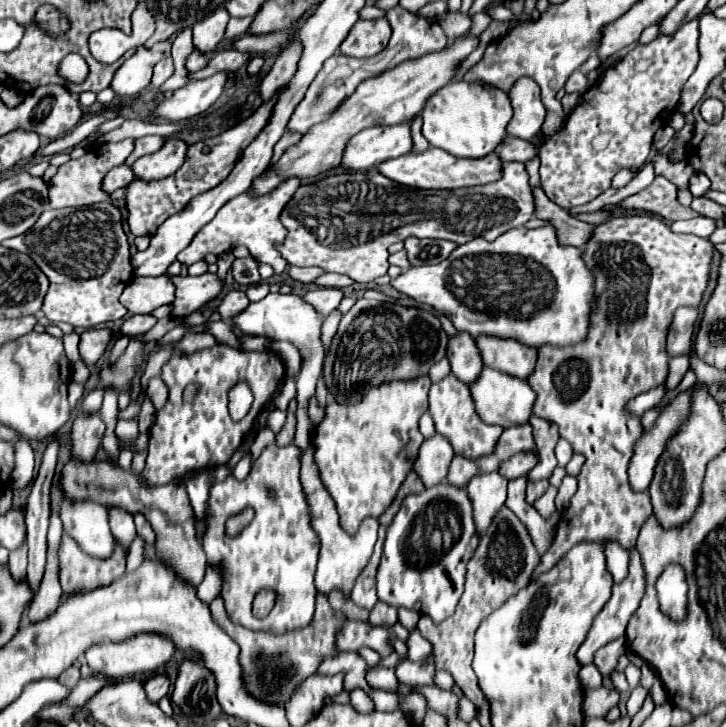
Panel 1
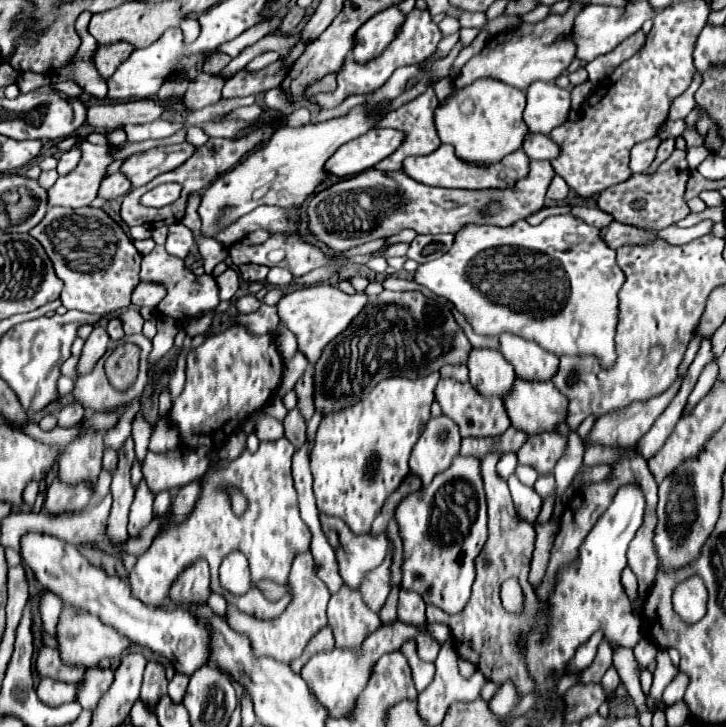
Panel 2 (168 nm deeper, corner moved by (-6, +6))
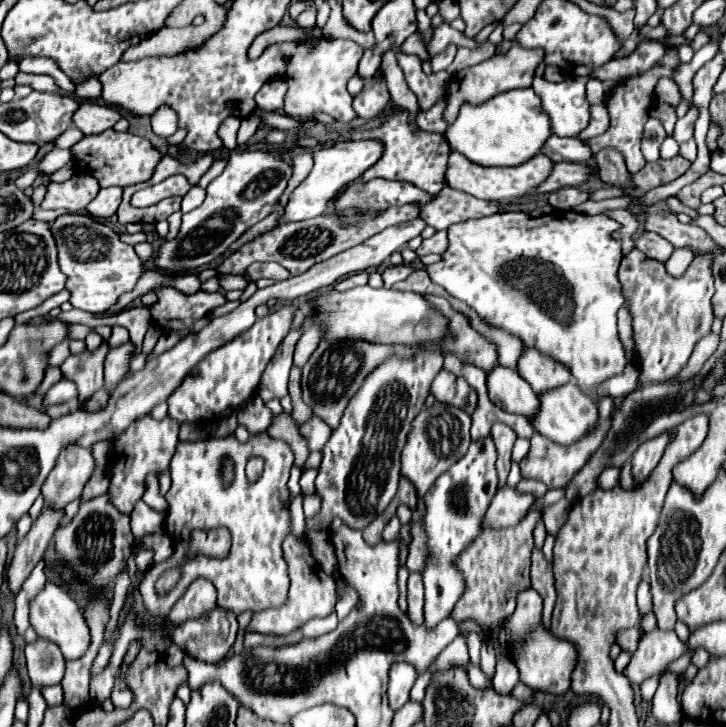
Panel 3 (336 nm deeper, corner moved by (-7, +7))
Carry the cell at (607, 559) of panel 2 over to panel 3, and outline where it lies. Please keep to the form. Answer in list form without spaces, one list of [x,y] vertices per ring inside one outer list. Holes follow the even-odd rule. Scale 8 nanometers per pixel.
[[[663,432],[637,448],[637,452],[633,454],[633,470],[631,470],[635,488],[637,488],[637,484],[641,484],[641,480],[649,478],[649,472],[653,472],[653,468],[657,468],[657,460],[661,460],[661,456],[667,448],[667,442],[669,442],[669,438]]]

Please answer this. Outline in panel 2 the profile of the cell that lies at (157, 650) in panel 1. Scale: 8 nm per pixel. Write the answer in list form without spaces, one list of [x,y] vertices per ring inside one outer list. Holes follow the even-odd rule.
[[[70,605],[62,607],[58,625],[56,625],[56,639],[58,639],[58,651],[60,651],[60,659],[68,665],[96,665],[96,661],[108,657],[120,657],[124,651],[128,651],[128,647],[132,645],[132,641],[128,641],[128,637],[116,633],[112,627],[104,625],[102,621],[98,621],[98,617],[86,613],[86,611],[78,611]]]

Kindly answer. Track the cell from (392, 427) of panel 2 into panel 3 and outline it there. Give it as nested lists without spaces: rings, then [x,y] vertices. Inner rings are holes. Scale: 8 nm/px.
[[[421,352],[419,356],[415,356],[415,360],[389,358],[367,376],[357,396],[353,396],[353,400],[345,408],[339,428],[333,430],[333,436],[321,450],[323,460],[315,478],[315,490],[321,496],[321,510],[315,518],[305,520],[307,530],[327,530],[333,518],[341,518],[353,530],[363,530],[389,506],[401,478],[401,450],[413,428],[417,412],[421,412],[425,398],[429,396],[429,386],[441,368],[443,356],[435,352]]]

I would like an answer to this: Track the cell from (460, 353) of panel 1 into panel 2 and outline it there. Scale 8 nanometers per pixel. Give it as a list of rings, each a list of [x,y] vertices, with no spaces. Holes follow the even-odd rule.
[[[472,349],[468,359],[470,383],[486,397],[506,397],[516,381],[514,367],[494,349]]]

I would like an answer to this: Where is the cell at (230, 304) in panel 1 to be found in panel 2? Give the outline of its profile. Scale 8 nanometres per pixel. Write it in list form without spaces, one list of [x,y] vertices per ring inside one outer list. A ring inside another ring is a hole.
[[[246,295],[246,297],[240,297],[240,299],[236,301],[236,307],[238,307],[240,313],[254,313],[254,311],[260,309],[260,305],[262,305],[262,303],[260,303],[254,295]]]

